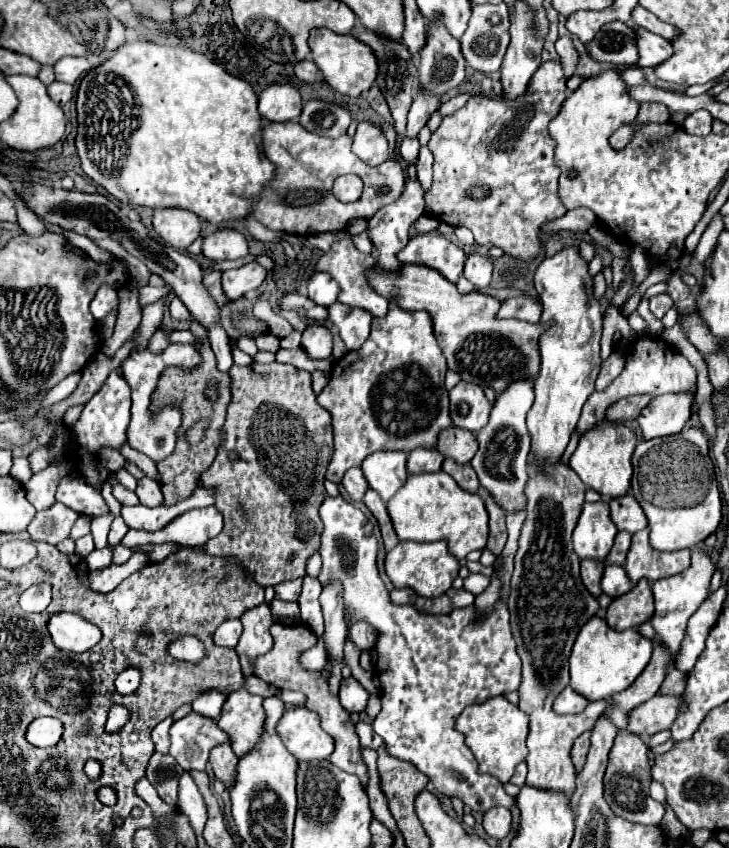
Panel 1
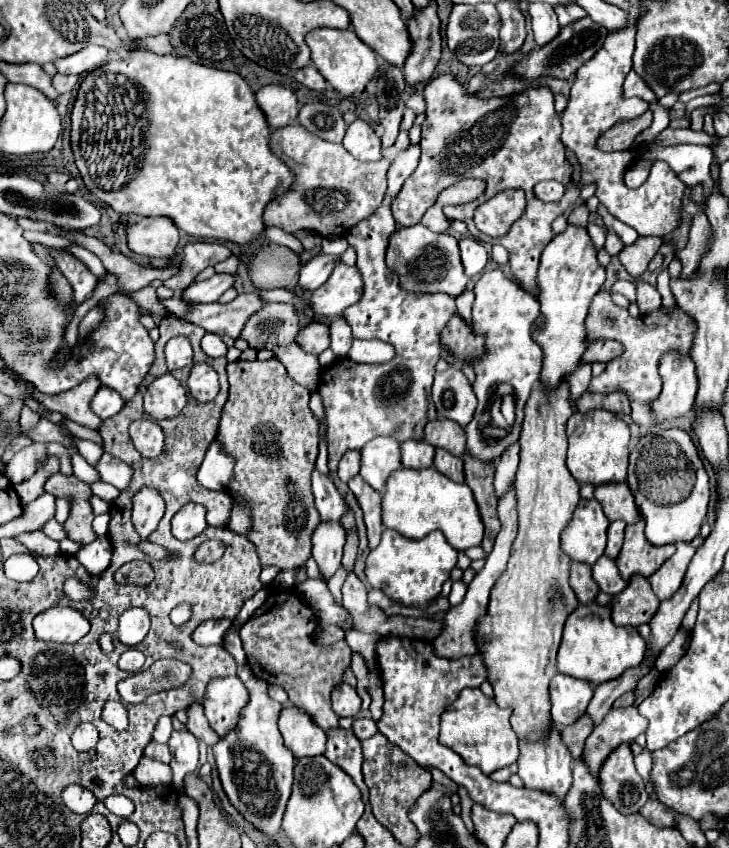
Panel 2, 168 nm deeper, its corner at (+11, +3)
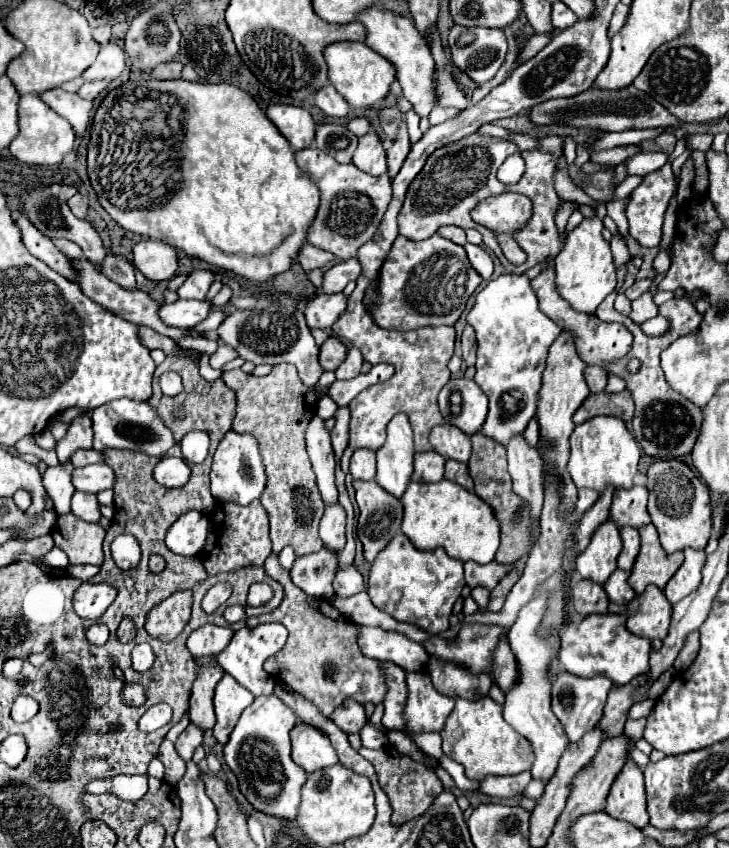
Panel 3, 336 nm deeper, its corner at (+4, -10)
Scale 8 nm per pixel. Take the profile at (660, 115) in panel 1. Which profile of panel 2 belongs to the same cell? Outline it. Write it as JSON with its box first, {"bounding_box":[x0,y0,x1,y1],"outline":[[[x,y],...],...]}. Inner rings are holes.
{"bounding_box":[598,111,652,151],"outline":[[[646,111],[640,117],[634,117],[630,121],[618,121],[612,129],[608,129],[604,135],[598,139],[598,147],[602,151],[620,151],[620,149],[630,149],[634,139],[648,129],[652,123],[652,111]]]}

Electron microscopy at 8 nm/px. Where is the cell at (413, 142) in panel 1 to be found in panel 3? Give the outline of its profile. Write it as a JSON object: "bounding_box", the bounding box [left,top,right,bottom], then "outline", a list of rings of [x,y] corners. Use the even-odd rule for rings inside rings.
{"bounding_box":[359,8,435,118],"outline":[[[367,8],[361,12],[359,22],[367,28],[367,44],[385,56],[389,62],[397,68],[397,80],[403,88],[403,96],[413,104],[413,110],[423,118],[429,116],[429,112],[435,106],[435,86],[433,86],[433,74],[435,74],[435,60],[431,56],[431,50],[427,48],[425,38],[419,34],[415,24],[395,12],[383,10],[383,8]]]}

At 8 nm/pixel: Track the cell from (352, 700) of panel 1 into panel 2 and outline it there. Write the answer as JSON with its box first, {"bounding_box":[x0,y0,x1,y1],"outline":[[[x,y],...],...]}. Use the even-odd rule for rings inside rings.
{"bounding_box":[332,683,360,717],"outline":[[[346,683],[336,685],[332,691],[332,709],[338,717],[354,717],[360,711],[360,695]]]}

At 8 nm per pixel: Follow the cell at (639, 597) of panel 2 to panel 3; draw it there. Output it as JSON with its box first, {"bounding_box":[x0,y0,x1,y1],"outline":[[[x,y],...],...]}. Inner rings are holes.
{"bounding_box":[627,586,671,638],"outline":[[[647,586],[647,590],[629,602],[627,630],[641,638],[665,638],[671,624],[671,604],[663,590]]]}

